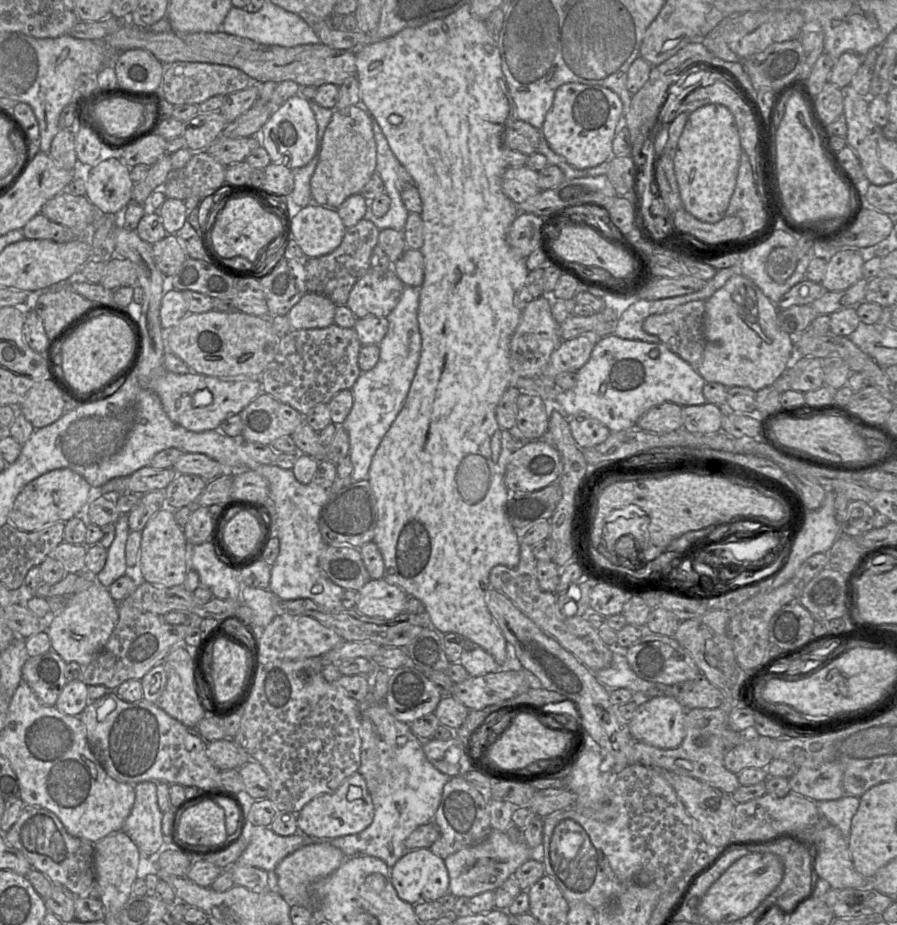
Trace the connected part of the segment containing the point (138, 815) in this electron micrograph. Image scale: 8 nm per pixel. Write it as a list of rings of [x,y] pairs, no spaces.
[[[146,781],[135,785],[135,801],[121,831],[138,847],[141,857],[159,854],[169,846],[162,832],[164,813],[159,809],[156,782]]]

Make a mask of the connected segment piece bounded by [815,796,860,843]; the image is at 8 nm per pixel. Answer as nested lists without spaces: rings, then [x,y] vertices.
[[[845,796],[839,799],[815,802],[820,814],[841,831],[848,843],[852,819],[859,808],[860,797]]]

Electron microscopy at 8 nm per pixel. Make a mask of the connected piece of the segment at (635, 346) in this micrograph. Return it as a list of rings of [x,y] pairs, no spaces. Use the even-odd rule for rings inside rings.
[[[610,334],[598,339],[589,360],[577,374],[575,387],[567,391],[561,390],[553,379],[543,376],[527,378],[514,375],[510,387],[543,400],[556,400],[567,415],[588,415],[611,432],[636,427],[643,414],[665,402],[681,407],[707,403],[703,394],[704,378],[663,343],[628,340]]]

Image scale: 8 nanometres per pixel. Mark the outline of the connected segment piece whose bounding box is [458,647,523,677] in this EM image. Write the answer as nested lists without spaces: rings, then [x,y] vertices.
[[[476,647],[469,651],[464,651],[458,661],[469,673],[470,677],[486,675],[487,673],[506,671],[506,670],[522,670],[520,663],[516,659],[512,659],[512,651],[510,650],[510,660],[504,665],[496,662],[492,655],[481,647]]]

